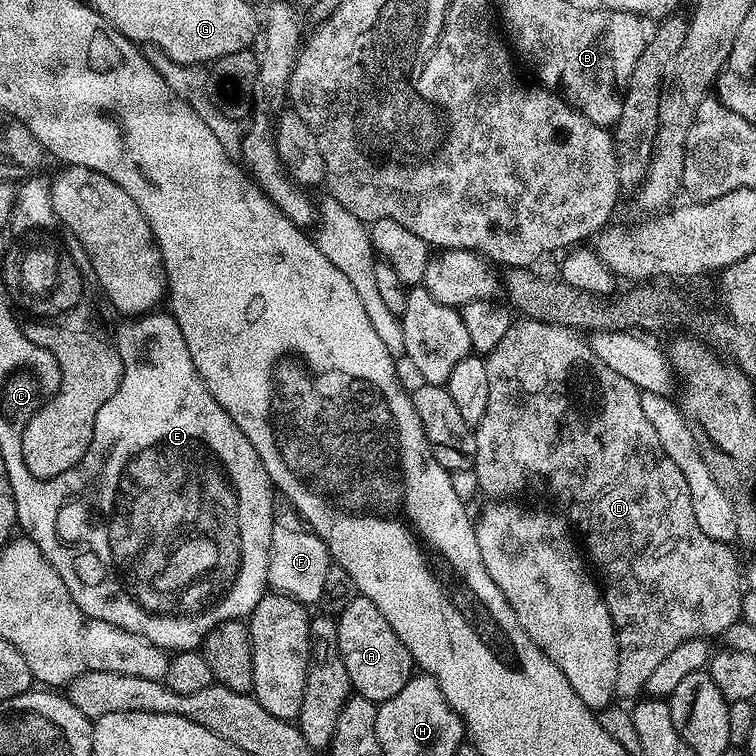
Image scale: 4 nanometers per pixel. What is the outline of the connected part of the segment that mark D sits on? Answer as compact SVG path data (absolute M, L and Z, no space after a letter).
M531 318L517 319L506 330L502 342L494 346L492 352L487 353L484 361L486 378L490 385L490 399L486 401L486 414L482 414L479 424L475 425L476 434L476 484L489 496L489 501L504 502L509 498L516 498L519 492L524 492L528 484L538 491L548 491L558 503L561 504L563 515L569 525L577 533L584 535L583 547L586 556L594 565L597 573L604 572L602 591L604 601L610 610L612 625L616 628L616 645L618 646L618 678L616 679L616 696L632 702L647 689L650 682L650 673L665 660L670 653L682 646L682 642L703 640L705 638L723 637L724 631L734 626L740 619L740 598L742 595L742 564L736 561L736 556L729 545L718 542L714 538L706 538L698 522L694 519L694 505L690 502L690 490L686 487L686 478L682 478L682 470L670 462L666 450L662 450L662 442L658 442L658 434L654 426L650 426L645 412L642 411L642 398L640 389L622 378L598 354L594 354L591 343L575 328L563 328L557 324L547 324L541 320Z

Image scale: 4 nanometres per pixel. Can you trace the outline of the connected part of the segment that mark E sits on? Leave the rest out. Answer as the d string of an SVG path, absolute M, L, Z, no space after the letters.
M160 311L144 314L144 336L132 336L132 344L128 344L128 364L124 372L136 372L136 376L132 376L132 380L122 380L118 394L110 398L102 410L98 410L95 439L87 458L82 458L80 468L72 472L64 484L42 492L42 496L36 498L36 506L16 510L16 522L21 529L24 527L23 535L34 541L54 570L58 570L58 578L66 582L66 590L70 590L74 602L88 620L110 622L154 642L159 648L186 652L199 649L204 643L204 635L214 626L251 616L254 606L258 606L260 599L266 595L274 485L266 474L266 466L262 466L262 458L258 458L258 450L250 446L250 438L246 438L230 414L218 406L214 394L210 394L198 374L186 346L186 338L182 338L182 330L178 330L178 322L167 311Z

